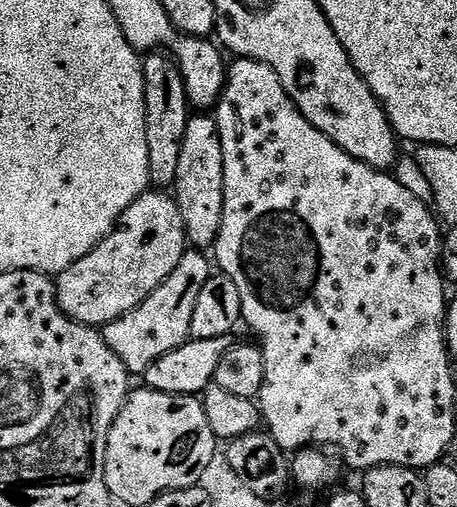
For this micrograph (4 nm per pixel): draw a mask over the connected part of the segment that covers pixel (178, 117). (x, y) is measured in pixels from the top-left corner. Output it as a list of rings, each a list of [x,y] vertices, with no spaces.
[[[152,53],[143,60],[146,93],[146,141],[150,145],[150,173],[157,188],[168,189],[176,182],[178,153],[190,118],[190,104],[180,66],[168,53]]]

